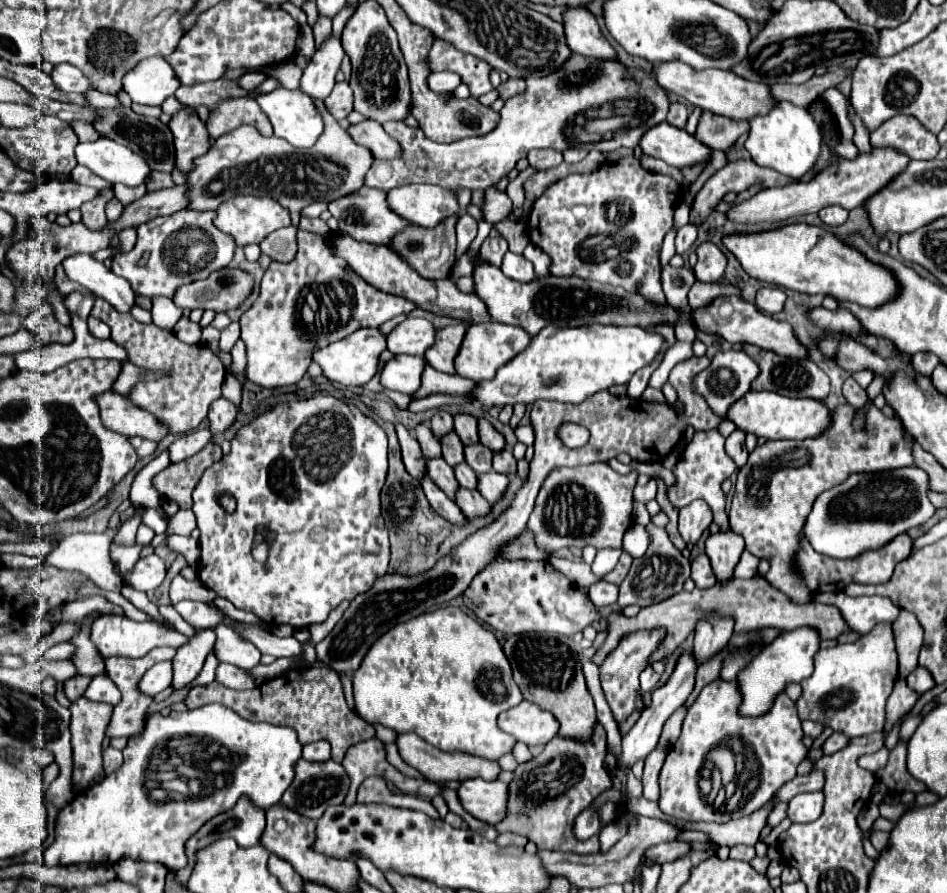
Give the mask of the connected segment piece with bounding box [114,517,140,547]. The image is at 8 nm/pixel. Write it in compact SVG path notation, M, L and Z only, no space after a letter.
M132 519L130 523L122 525L122 529L118 531L118 535L114 535L114 543L116 545L126 545L126 547L132 547L136 545L136 529L140 525L140 519Z

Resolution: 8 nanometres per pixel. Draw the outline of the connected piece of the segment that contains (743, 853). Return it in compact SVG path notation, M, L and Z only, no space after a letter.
M736 845L730 849L730 857L750 863L756 857L756 851L754 851L754 847L748 847L748 845Z

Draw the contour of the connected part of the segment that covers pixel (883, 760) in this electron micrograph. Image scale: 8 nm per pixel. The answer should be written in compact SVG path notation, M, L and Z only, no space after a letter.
M882 747L880 751L876 751L876 753L872 753L872 755L860 757L858 765L860 765L862 769L868 769L868 771L876 773L876 771L880 771L880 769L888 763L888 753L890 753L890 751L888 751L886 747Z

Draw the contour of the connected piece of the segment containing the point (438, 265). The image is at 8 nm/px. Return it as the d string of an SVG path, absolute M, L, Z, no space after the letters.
M444 219L444 223L438 223L436 227L420 227L412 225L408 231L400 231L396 239L392 239L390 249L396 251L410 267L414 267L422 277L426 279L444 279L450 273L450 267L456 259L456 231L454 231L456 219Z

